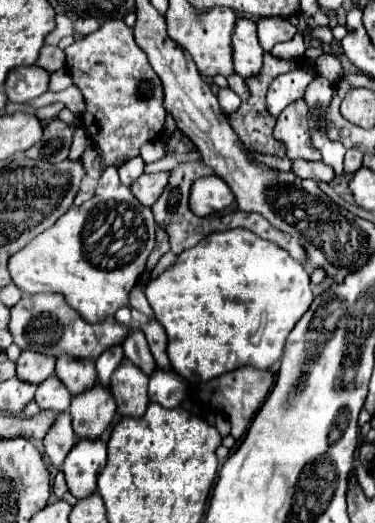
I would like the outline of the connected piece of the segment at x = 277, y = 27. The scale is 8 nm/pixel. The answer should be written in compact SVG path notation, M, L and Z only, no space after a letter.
M262 17L258 19L258 41L264 51L270 51L280 41L290 41L296 35L296 27L288 19Z

